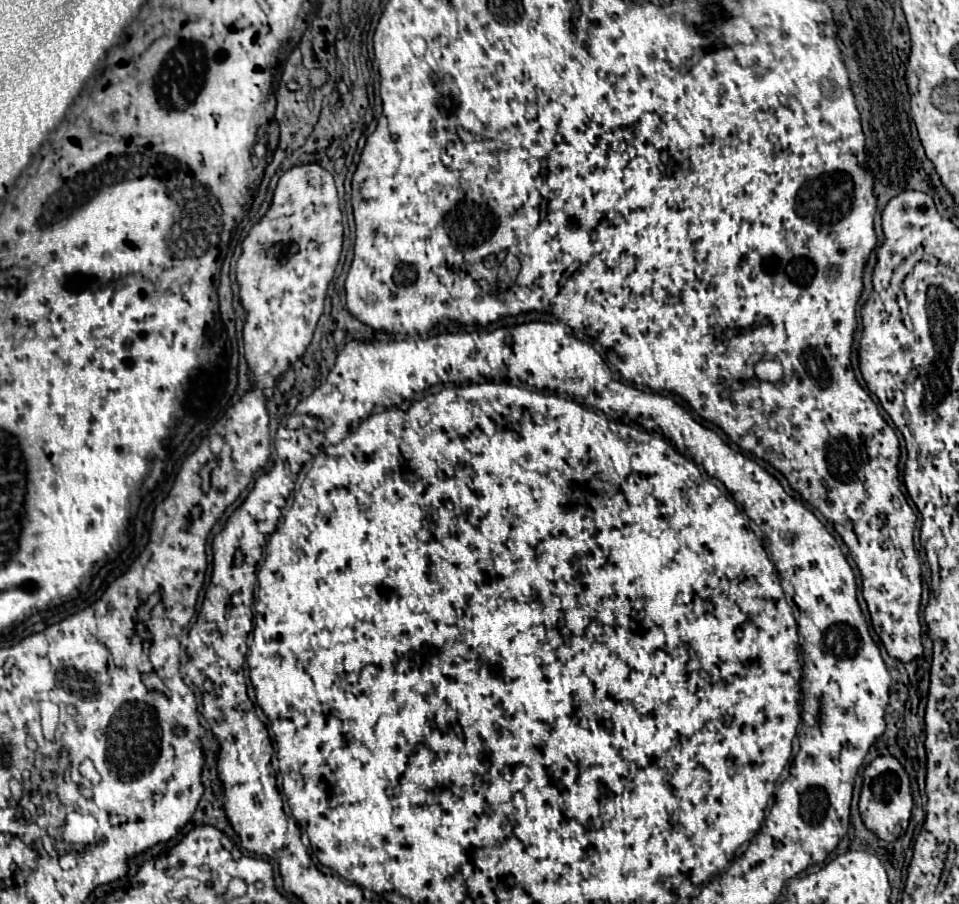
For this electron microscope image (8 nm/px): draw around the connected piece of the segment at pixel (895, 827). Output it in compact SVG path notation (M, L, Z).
M878 756L864 770L864 786L860 794L860 816L864 826L878 838L892 842L908 828L911 811L912 793L908 774L894 756Z

